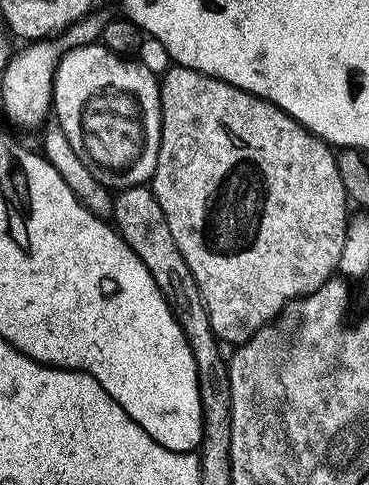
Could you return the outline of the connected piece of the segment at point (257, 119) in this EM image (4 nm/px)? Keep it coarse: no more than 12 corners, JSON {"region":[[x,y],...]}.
{"region":[[173,63],[151,188],[218,342],[338,272],[337,153]]}

